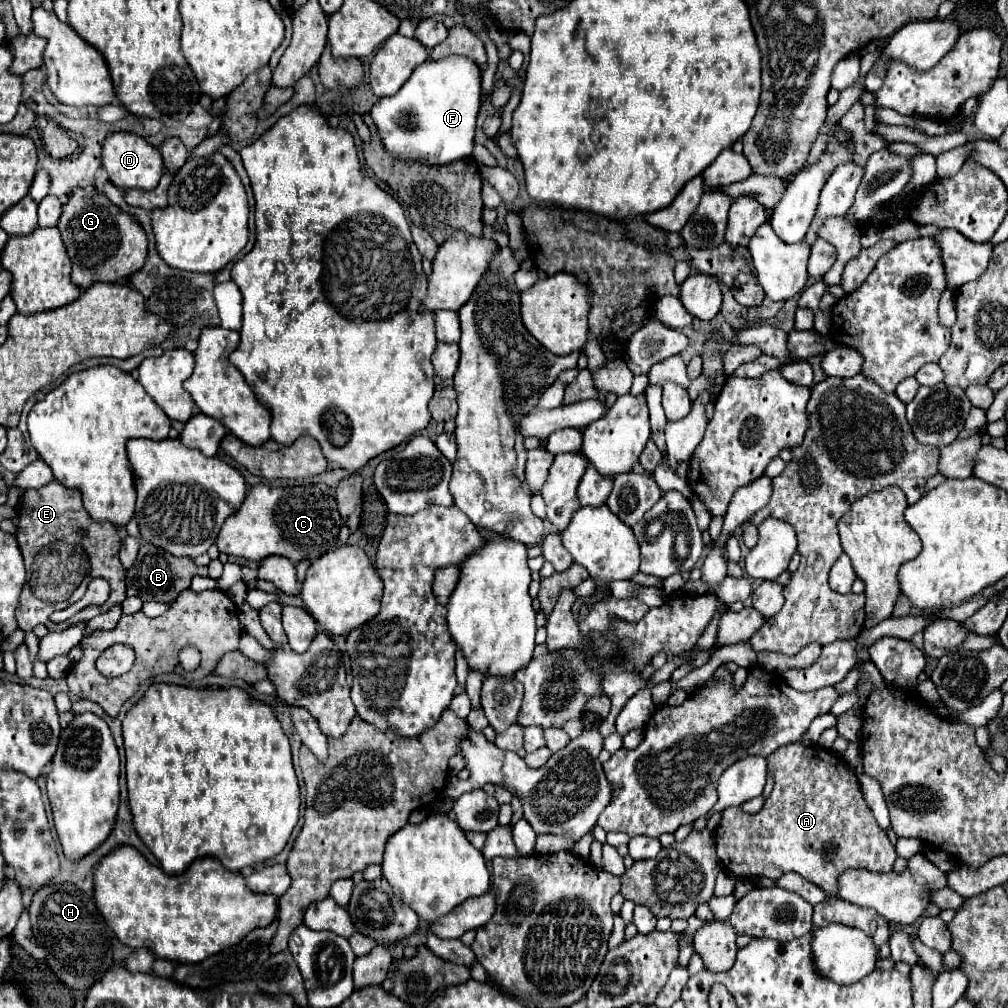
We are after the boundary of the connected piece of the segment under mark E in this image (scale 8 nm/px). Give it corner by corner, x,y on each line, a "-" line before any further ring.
51,481
49,485
45,485
39,491
35,491
35,489
25,491
25,499
23,499
23,505
19,511
19,531
17,531
17,541
21,547
23,559
25,559
25,567
33,567
33,555
37,555
37,551
41,551
41,547
45,547
45,543
49,543
49,539
69,539
69,543
81,543
81,547
85,547
85,553
89,555
89,573
87,573
85,581
71,593
67,603
55,605
53,611
79,601
81,593
85,593
85,587
93,577
103,577
111,585
109,599
105,601
107,607
105,605
89,605
87,609
77,613
73,619
69,619
71,623
81,621
81,619
93,619
95,615
103,613
105,609
109,609
115,603
121,603
125,599
125,569
121,567
121,561
119,561
121,539
117,535
115,525
109,521
91,519
81,503
81,495
73,489
65,489
57,481

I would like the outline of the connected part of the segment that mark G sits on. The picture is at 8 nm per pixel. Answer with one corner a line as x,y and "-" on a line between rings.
73,191
61,209
57,229
71,259
71,281
87,289
93,283
123,283
137,273
147,257
147,237
141,223
113,205
103,193

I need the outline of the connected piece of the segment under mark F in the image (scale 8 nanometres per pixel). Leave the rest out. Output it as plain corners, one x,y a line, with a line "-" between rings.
453,55
415,67
397,95
383,97
373,105
371,117
385,149
393,157
441,165
471,157
479,105
481,69
471,59

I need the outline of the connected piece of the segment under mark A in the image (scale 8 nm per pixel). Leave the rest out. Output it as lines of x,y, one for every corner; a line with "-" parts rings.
793,743
779,747
767,757
767,773
773,777
773,793
763,803
763,809
759,813
743,813
739,807
729,807
723,811
723,821
715,829
717,855
727,873
745,879
769,877
777,881
781,875
793,871
823,889
827,897
839,897
837,879
847,869
869,869
873,873
891,871
887,867
893,867
897,859
895,847
867,807
857,773
849,769
841,757
819,745

